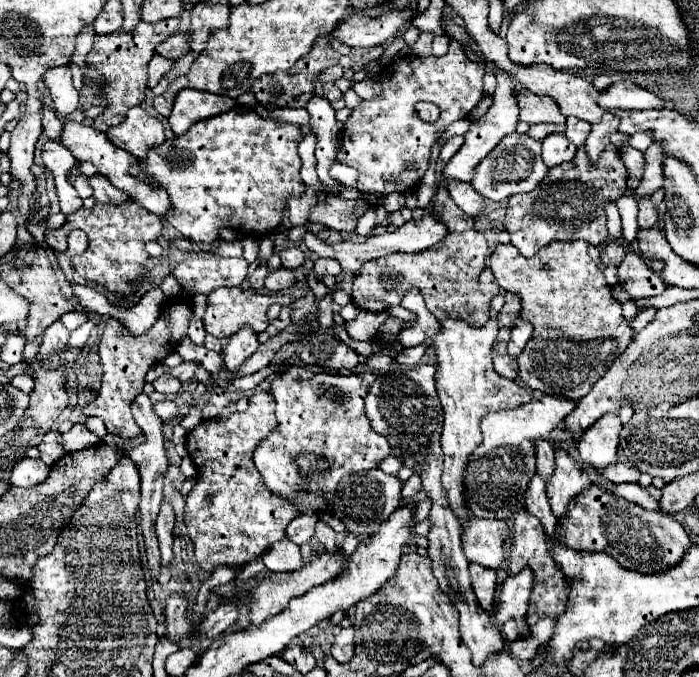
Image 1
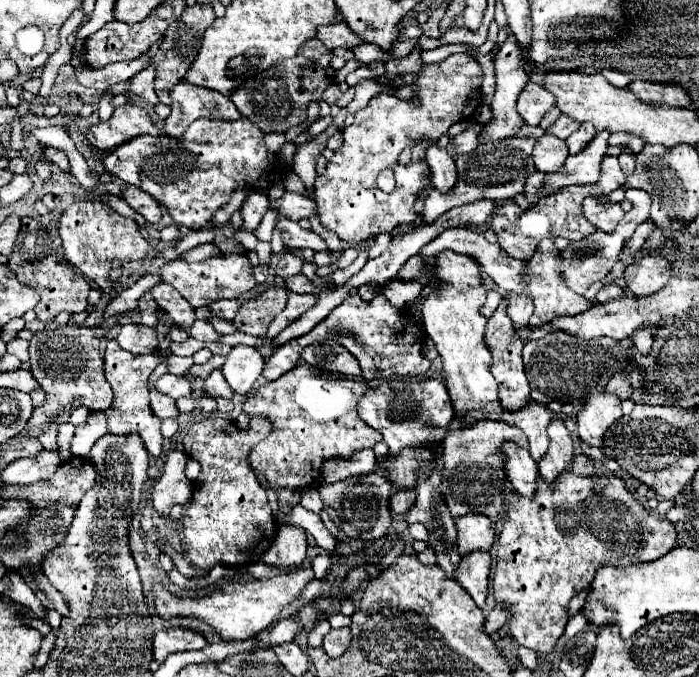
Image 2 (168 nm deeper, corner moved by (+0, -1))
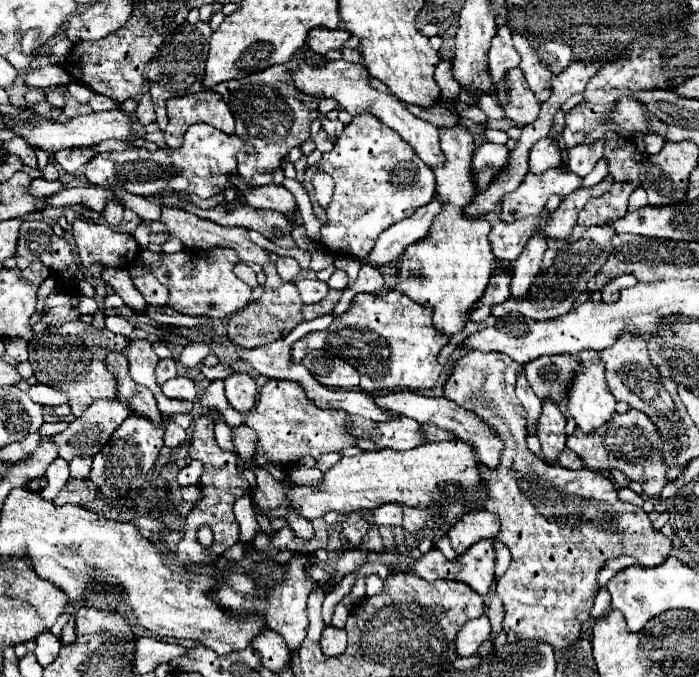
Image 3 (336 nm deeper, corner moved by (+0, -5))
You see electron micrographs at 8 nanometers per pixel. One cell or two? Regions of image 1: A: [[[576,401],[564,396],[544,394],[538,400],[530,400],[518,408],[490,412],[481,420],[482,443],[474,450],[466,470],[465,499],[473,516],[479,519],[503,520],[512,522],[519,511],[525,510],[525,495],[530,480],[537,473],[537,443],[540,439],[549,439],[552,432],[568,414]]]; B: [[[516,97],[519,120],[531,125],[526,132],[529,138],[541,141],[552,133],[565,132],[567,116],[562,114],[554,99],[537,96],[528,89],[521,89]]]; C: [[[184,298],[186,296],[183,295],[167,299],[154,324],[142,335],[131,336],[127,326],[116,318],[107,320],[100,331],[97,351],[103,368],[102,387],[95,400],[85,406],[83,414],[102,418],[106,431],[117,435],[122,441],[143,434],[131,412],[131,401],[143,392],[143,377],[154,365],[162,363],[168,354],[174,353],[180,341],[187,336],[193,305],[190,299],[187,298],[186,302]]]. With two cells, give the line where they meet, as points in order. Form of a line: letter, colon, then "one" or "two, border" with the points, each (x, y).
A: one
B: two, border (564, 124), (541, 122), (531, 125)
C: one

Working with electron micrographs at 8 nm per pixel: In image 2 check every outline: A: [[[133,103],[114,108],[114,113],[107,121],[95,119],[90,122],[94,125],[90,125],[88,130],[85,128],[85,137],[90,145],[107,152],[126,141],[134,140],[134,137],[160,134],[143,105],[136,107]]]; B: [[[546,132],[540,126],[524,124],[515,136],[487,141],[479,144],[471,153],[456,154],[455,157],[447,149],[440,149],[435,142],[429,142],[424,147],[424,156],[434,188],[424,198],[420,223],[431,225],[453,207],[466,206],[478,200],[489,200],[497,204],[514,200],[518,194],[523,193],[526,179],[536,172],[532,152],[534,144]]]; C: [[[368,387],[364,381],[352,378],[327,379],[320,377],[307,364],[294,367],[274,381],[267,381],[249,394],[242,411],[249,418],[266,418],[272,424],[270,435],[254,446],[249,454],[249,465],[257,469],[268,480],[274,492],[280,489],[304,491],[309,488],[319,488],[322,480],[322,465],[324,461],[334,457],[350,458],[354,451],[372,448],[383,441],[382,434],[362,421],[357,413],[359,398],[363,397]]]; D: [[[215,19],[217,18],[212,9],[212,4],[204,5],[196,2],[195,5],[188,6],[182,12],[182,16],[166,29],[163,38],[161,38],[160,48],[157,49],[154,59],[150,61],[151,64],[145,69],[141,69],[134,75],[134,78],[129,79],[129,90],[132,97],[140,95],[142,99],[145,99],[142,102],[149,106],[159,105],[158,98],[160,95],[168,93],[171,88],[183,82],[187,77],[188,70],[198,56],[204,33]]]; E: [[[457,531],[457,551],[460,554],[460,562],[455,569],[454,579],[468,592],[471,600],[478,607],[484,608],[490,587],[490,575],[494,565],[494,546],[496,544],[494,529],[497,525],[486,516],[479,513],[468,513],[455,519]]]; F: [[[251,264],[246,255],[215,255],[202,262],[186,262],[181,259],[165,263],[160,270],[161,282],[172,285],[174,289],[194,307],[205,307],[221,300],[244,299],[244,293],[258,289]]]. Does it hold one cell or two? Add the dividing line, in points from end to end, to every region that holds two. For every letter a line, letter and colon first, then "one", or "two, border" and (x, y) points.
A: one
B: two, border (455, 157), (454, 163), (457, 176), (453, 185), (445, 191), (434, 188)
C: one
D: two, border (151, 63), (154, 70), (154, 92), (158, 97)
E: two, border (491, 552), (487, 550), (474, 550), (460, 558)
F: one

